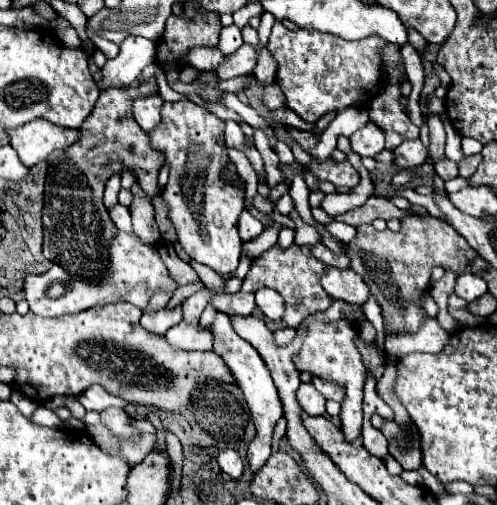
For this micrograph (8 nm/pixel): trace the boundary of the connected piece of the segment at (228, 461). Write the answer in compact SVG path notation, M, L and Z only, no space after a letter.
M227 448L219 454L219 468L233 478L239 478L243 474L243 466L245 466L245 462L237 450Z

